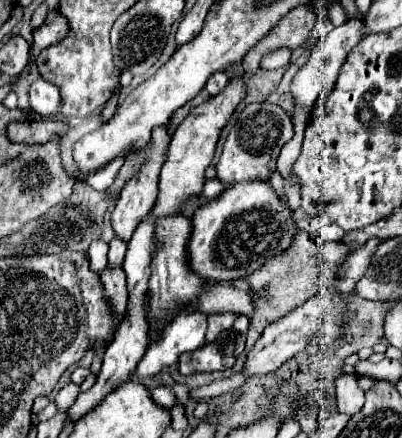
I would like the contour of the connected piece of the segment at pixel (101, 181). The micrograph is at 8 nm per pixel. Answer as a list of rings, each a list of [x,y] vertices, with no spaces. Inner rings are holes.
[[[118,157],[111,161],[104,169],[91,174],[87,178],[87,183],[96,190],[106,190],[113,183],[124,160],[123,157]]]

